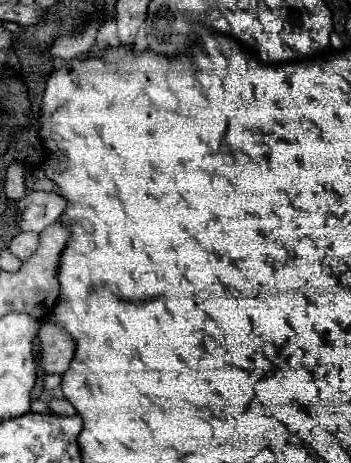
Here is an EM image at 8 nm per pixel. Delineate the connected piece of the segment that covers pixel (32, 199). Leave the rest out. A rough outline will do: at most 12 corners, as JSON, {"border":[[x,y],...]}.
{"border":[[30,192],[18,202],[20,228],[42,232],[68,202],[56,192]]}

